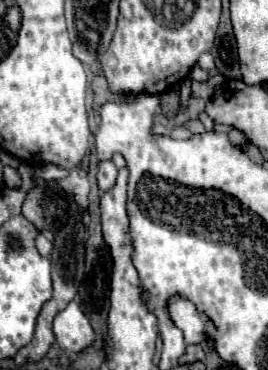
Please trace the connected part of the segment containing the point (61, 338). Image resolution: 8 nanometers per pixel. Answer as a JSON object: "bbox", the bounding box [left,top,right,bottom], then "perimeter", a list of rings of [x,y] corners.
{"bbox":[52,301,94,353],"perimeter":[[[70,301],[68,307],[54,317],[52,329],[58,347],[74,353],[86,349],[94,339],[94,329],[90,327],[90,321],[80,311],[80,305],[76,301]]]}

